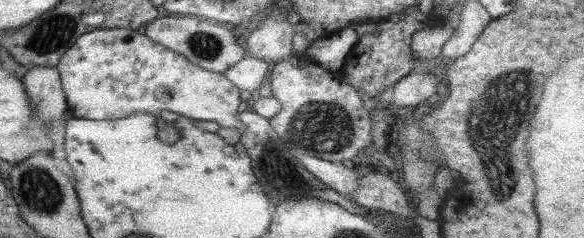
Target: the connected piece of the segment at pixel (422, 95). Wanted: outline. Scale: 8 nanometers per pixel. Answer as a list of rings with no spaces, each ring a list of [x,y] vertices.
[[[419,70],[403,76],[393,84],[391,106],[426,106],[426,100],[436,91],[438,76]]]

